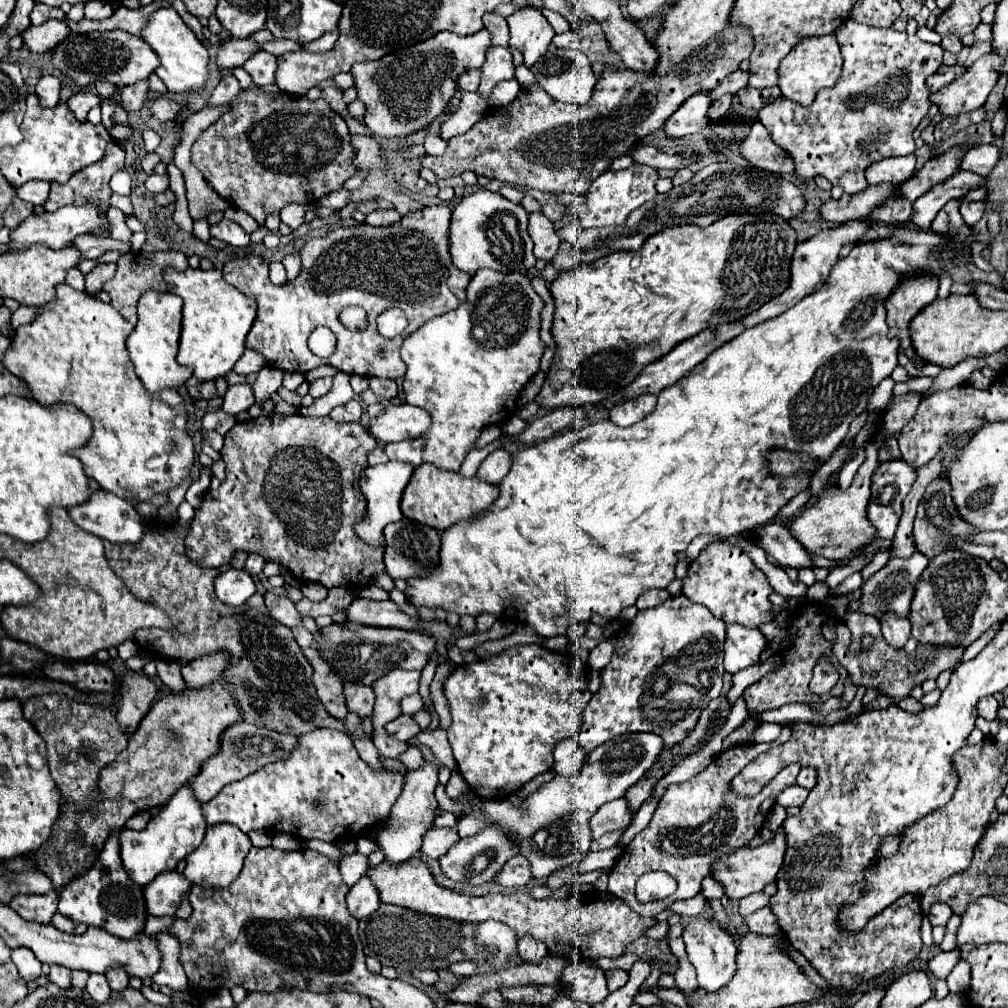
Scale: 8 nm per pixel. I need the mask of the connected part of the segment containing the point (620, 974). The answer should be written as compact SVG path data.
M613 968L613 970L605 972L605 976L607 976L607 988L609 988L611 992L615 992L615 990L623 988L623 986L625 986L625 982L629 980L629 972L619 970L619 968Z

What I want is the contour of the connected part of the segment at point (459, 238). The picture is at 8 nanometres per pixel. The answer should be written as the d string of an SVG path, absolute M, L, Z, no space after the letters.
M479 188L471 196L465 196L455 206L449 228L449 252L453 264L467 274L475 274L479 268L491 268L503 274L527 272L537 262L533 242L527 234L527 220L527 210L521 204L505 200L501 194Z

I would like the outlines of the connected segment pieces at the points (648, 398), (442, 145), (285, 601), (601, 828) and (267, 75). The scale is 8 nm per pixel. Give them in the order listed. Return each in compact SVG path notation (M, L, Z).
M641 394L637 398L631 400L623 400L619 404L615 404L611 408L609 418L617 424L617 426L631 426L635 422L639 422L643 416L647 416L649 412L655 410L657 404L657 396L655 394Z
M427 136L427 140L425 140L425 150L427 150L427 154L439 156L439 154L445 152L445 148L447 148L447 142L445 142L443 138L439 138L439 136Z
M267 592L265 594L265 604L267 604L269 614L277 622L281 622L281 624L285 624L289 628L295 628L295 626L301 624L301 614L295 610L295 602L291 602L289 598L277 596L273 592Z
M617 798L613 802L607 802L605 806L601 806L601 810L597 810L589 822L591 828L591 836L601 838L605 832L609 830L619 830L623 826L629 826L631 816L627 810L627 802L625 798Z
M261 50L257 54L253 54L243 68L251 74L253 82L261 88L261 86L271 86L275 84L275 72L277 72L277 56Z

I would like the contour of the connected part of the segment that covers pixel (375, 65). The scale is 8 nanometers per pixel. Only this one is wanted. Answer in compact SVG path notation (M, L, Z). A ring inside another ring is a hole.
M479 30L471 36L439 32L433 38L407 48L409 52L353 64L351 76L355 78L357 98L367 108L363 122L369 132L387 140L401 140L429 128L429 124L447 110L457 90L457 78L465 70L479 68L485 62L487 42L491 42L487 30Z

